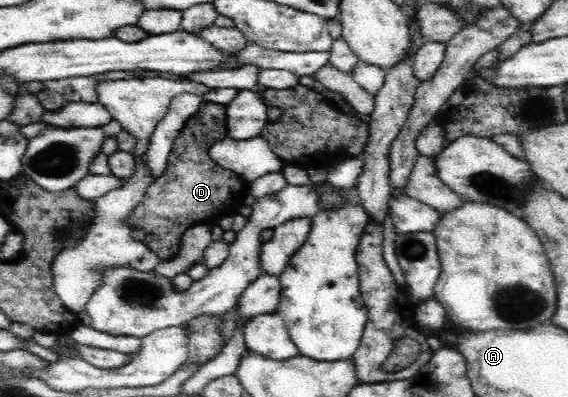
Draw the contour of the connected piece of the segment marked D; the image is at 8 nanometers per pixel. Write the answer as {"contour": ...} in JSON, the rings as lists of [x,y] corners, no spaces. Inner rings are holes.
{"contour":[[[202,101],[200,108],[180,130],[180,136],[176,136],[164,174],[148,185],[140,204],[126,220],[126,225],[144,230],[143,243],[161,261],[176,258],[181,238],[191,226],[211,224],[223,213],[234,211],[234,196],[239,191],[232,188],[248,190],[248,184],[242,178],[226,178],[209,156],[209,148],[220,139],[227,138],[224,112],[225,105]]]}

